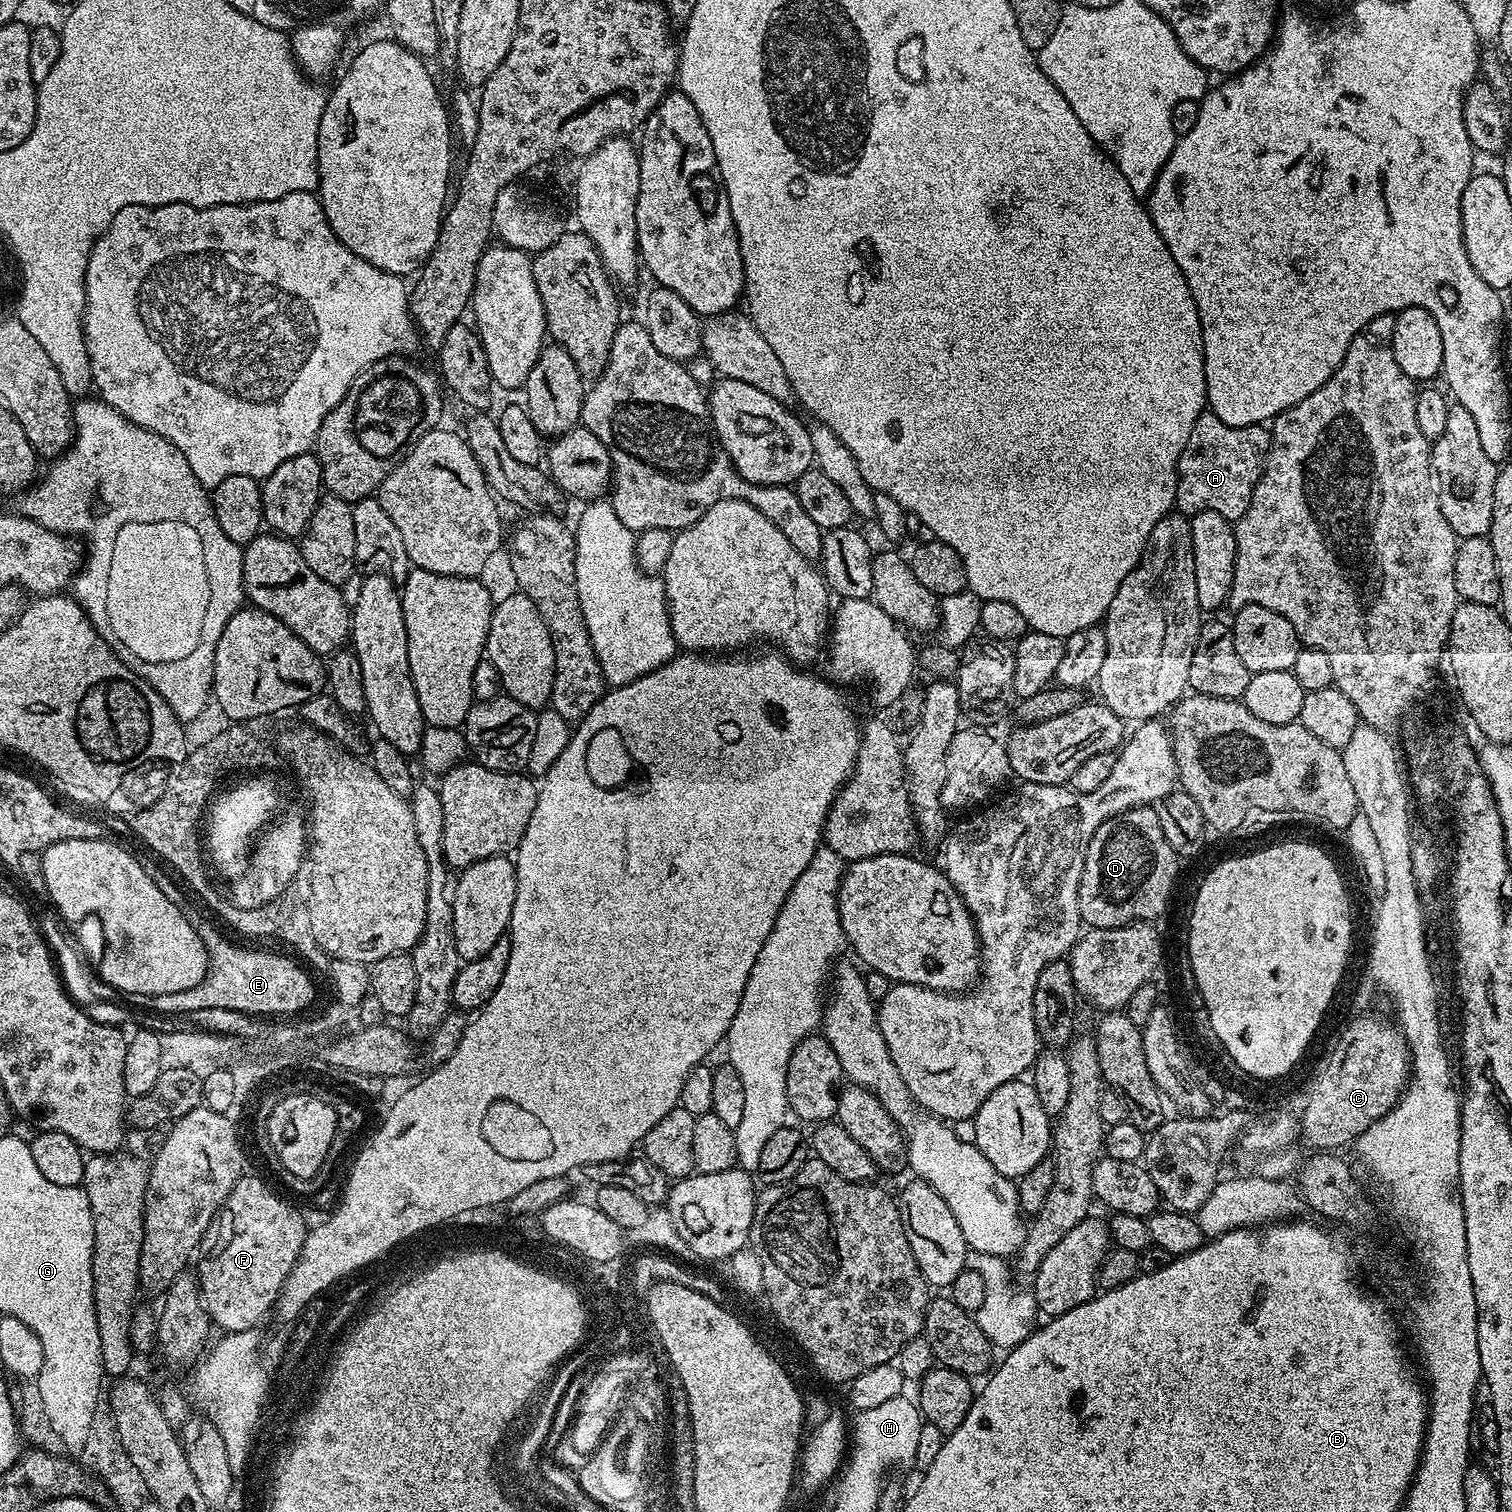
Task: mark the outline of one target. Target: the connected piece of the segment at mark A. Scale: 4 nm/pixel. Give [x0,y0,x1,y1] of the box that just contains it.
[1175,410,1270,521]

